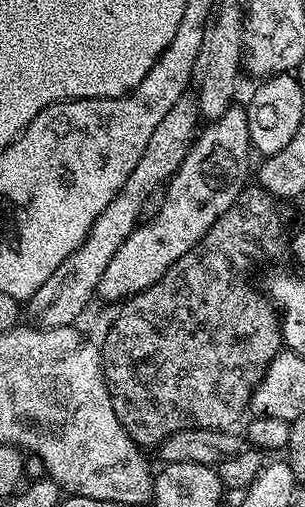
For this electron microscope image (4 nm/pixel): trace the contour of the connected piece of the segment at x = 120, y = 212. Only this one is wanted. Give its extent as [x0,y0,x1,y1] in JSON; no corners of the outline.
[24,96,200,329]

